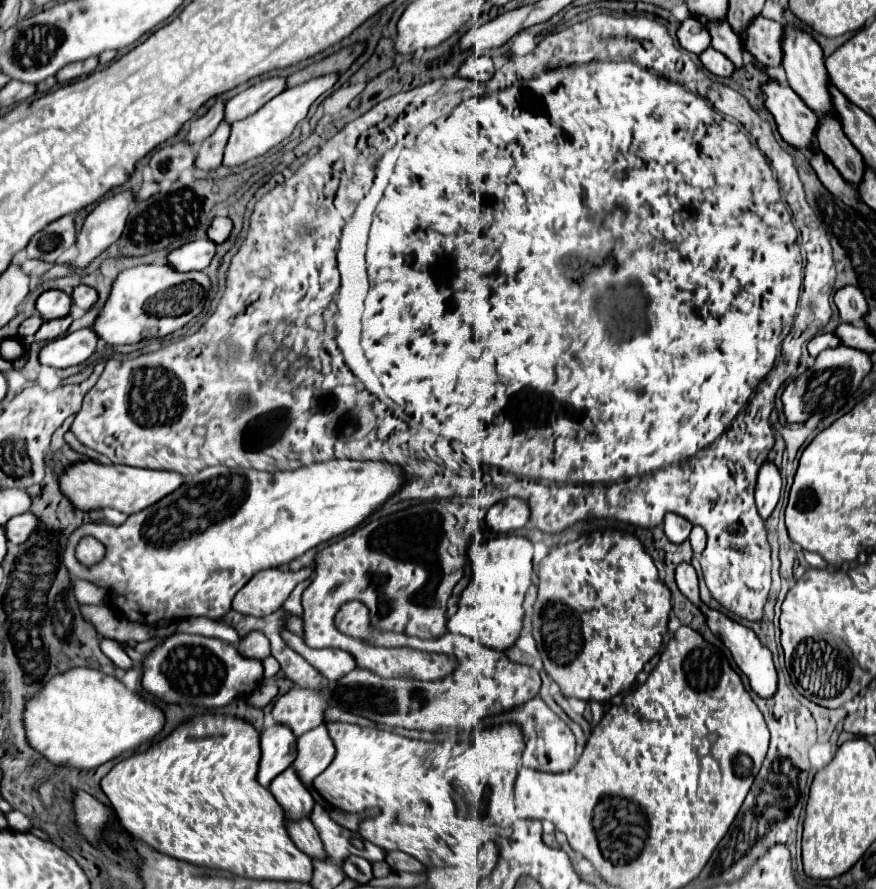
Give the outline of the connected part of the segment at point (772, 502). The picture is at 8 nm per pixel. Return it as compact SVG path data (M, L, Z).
M766 462L758 472L758 484L756 484L756 506L762 520L766 520L776 508L780 500L780 490L782 490L780 472L774 464Z

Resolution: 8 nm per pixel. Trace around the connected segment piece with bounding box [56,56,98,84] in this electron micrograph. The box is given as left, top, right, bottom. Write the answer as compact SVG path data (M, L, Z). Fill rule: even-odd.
M92 56L88 60L80 60L80 62L72 62L72 64L66 64L60 72L58 72L58 82L64 84L64 82L70 82L74 78L82 78L82 76L88 76L92 74L94 70L98 68L98 56Z

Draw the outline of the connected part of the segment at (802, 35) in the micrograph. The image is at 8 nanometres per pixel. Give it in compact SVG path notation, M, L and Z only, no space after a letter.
M784 26L782 52L784 52L782 68L786 70L790 88L804 100L804 104L808 104L808 108L812 108L812 112L816 112L816 116L834 112L832 110L832 98L830 98L828 86L826 86L828 72L824 68L824 54L822 54L822 48L818 46L818 42L804 30L796 30L796 28Z

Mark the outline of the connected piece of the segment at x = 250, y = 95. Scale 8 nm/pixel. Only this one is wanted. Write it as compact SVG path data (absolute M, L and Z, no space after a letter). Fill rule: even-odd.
M272 76L264 78L228 100L224 120L228 120L228 124L242 120L242 118L254 114L260 106L264 106L268 100L272 100L274 96L278 96L284 90L286 90L286 78L272 78Z

